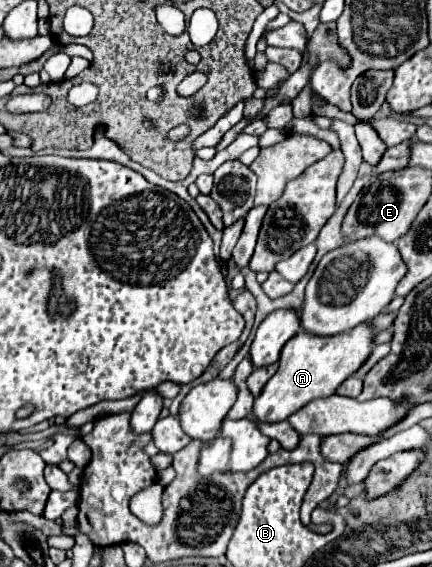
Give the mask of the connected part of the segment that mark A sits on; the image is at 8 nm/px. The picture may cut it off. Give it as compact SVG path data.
M362 322L350 332L336 336L316 336L310 332L298 332L286 342L278 360L278 372L266 382L262 394L254 402L254 418L258 422L282 422L296 410L306 406L316 398L326 398L336 392L336 388L358 372L358 368L368 360L374 344L374 328L370 322Z

